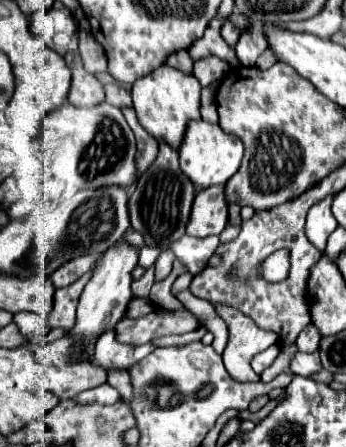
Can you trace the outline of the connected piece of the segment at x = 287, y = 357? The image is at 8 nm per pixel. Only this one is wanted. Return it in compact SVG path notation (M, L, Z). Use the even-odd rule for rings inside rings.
M295 342L289 347L282 349L273 364L262 372L261 381L268 383L283 372L289 373L290 362L297 351Z

